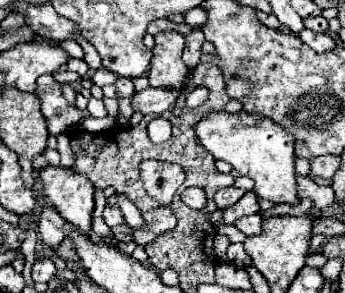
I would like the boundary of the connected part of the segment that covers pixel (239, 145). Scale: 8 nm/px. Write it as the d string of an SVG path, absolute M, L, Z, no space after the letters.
M212 112L196 124L196 134L202 146L216 158L228 162L238 174L248 176L256 182L254 194L258 198L270 200L272 204L288 202L298 204L300 198L296 194L296 172L294 172L294 138L278 124L268 118L256 114L228 114L228 112Z

